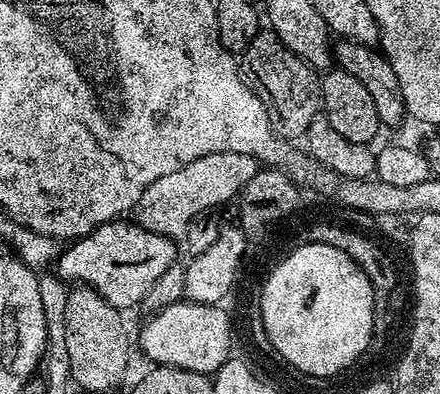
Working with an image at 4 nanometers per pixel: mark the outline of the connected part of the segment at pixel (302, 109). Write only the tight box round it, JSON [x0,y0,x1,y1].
[242,28,322,140]

